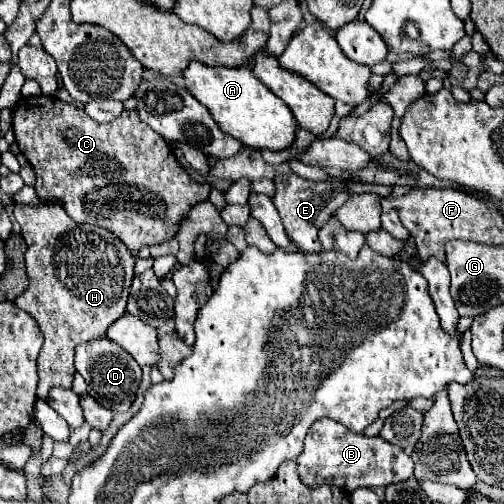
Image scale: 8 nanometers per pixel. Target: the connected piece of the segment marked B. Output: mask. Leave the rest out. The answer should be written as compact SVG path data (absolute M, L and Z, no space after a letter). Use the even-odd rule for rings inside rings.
M321 418L309 428L305 436L305 448L297 458L297 464L299 476L307 486L335 484L345 492L353 492L363 486L389 486L413 476L413 460L403 452L403 448L387 444L381 436L369 438L365 434L355 434L329 418Z

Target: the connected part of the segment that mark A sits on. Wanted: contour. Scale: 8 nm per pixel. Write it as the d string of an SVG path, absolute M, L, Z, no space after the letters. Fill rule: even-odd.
M191 60L183 76L187 82L187 90L195 98L199 98L203 106L209 108L219 128L241 140L243 146L255 150L285 150L295 142L295 132L299 126L293 118L293 112L265 84L255 78L249 66L233 70L225 66L207 66L203 62Z

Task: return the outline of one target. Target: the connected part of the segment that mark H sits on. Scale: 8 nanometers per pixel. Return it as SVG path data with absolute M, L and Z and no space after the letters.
M15 204L13 214L27 244L25 266L29 276L27 290L13 304L33 316L43 332L45 342L37 358L37 396L45 400L53 386L71 388L75 346L105 334L125 314L129 286L135 274L135 256L113 232L91 224L77 224L59 204Z

